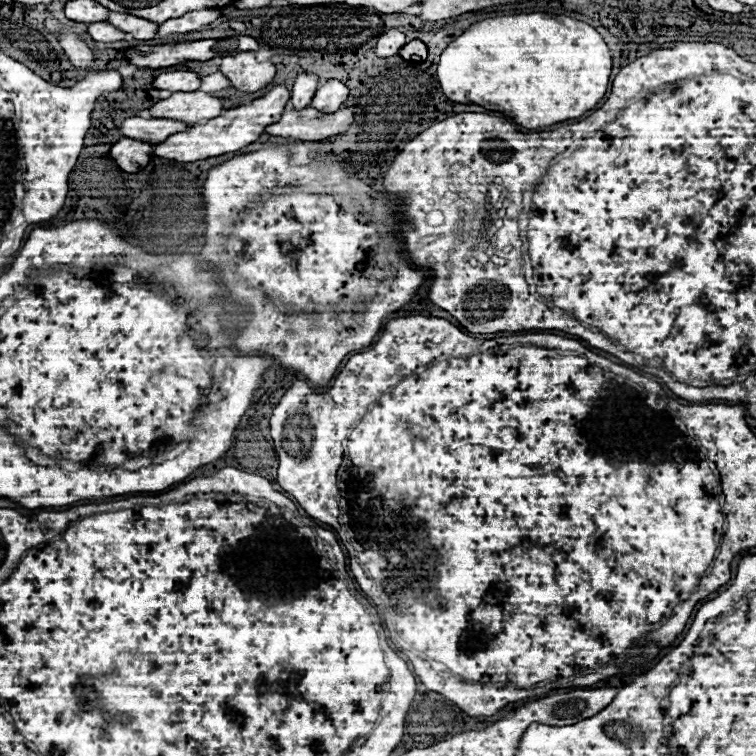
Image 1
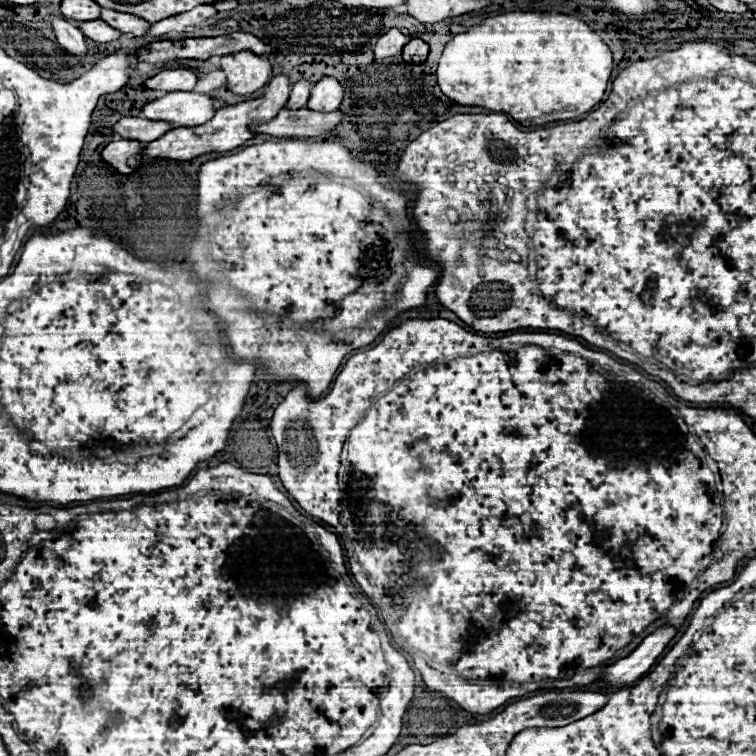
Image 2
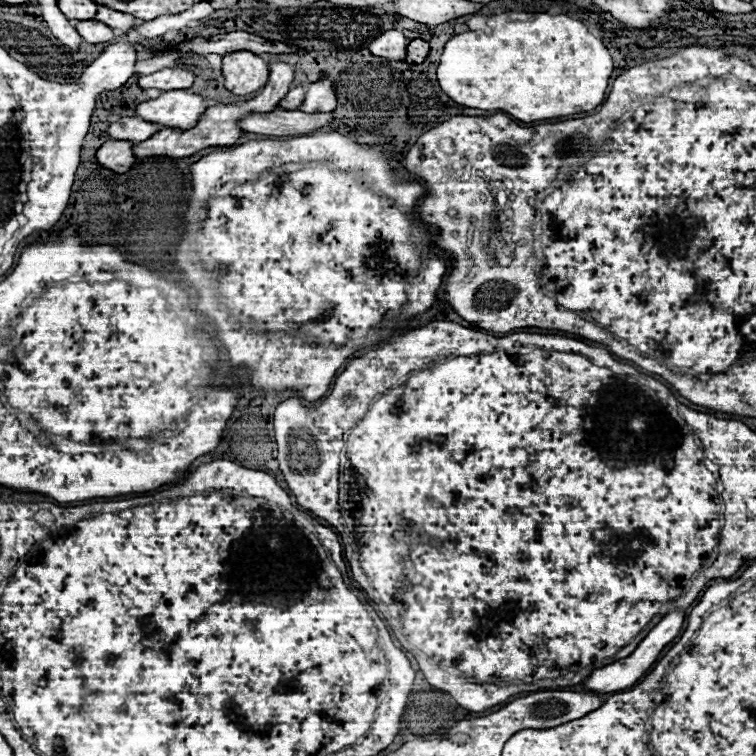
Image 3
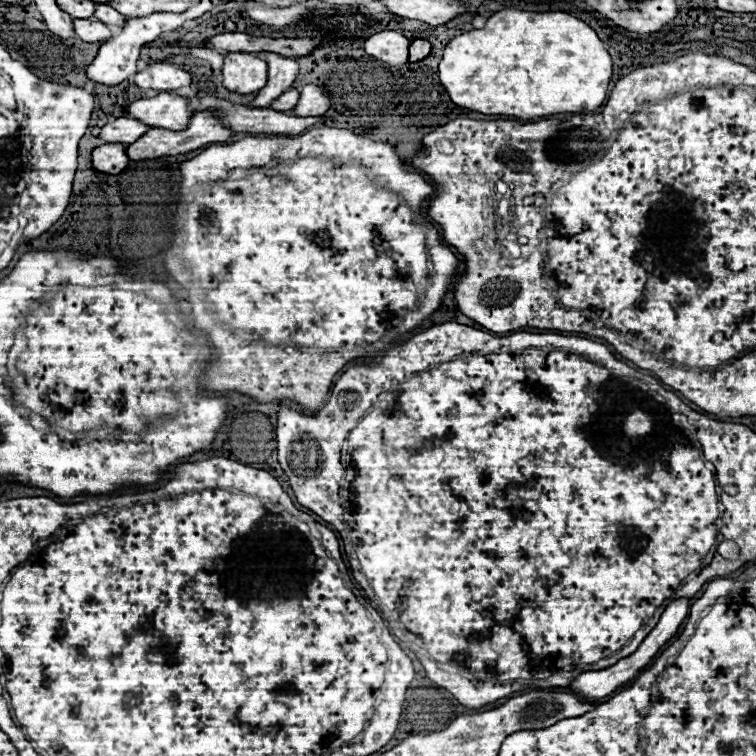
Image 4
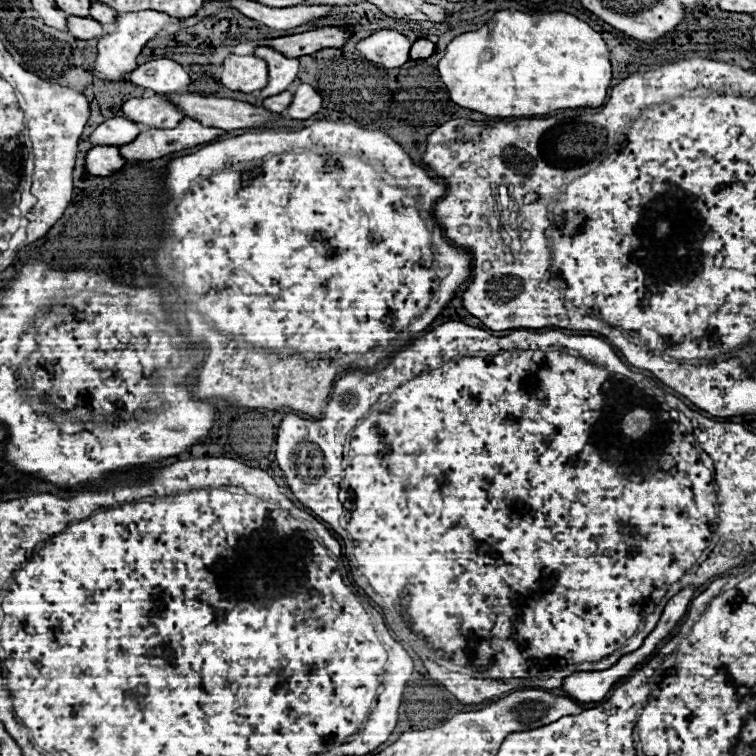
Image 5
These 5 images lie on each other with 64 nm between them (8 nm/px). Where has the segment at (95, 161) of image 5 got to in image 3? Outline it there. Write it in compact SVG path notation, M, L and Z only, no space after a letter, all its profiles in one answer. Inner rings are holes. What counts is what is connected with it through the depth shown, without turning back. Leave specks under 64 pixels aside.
M108 140L96 150L96 162L106 170L124 174L134 164L134 156L132 156L130 148L132 148L132 144L126 140Z

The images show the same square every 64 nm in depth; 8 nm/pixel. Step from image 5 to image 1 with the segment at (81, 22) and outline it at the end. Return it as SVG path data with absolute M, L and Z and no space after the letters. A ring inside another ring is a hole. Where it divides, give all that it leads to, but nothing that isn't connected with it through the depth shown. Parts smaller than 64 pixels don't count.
M110 22L88 24L88 34L96 42L118 42L118 40L124 40L124 32L114 28Z

